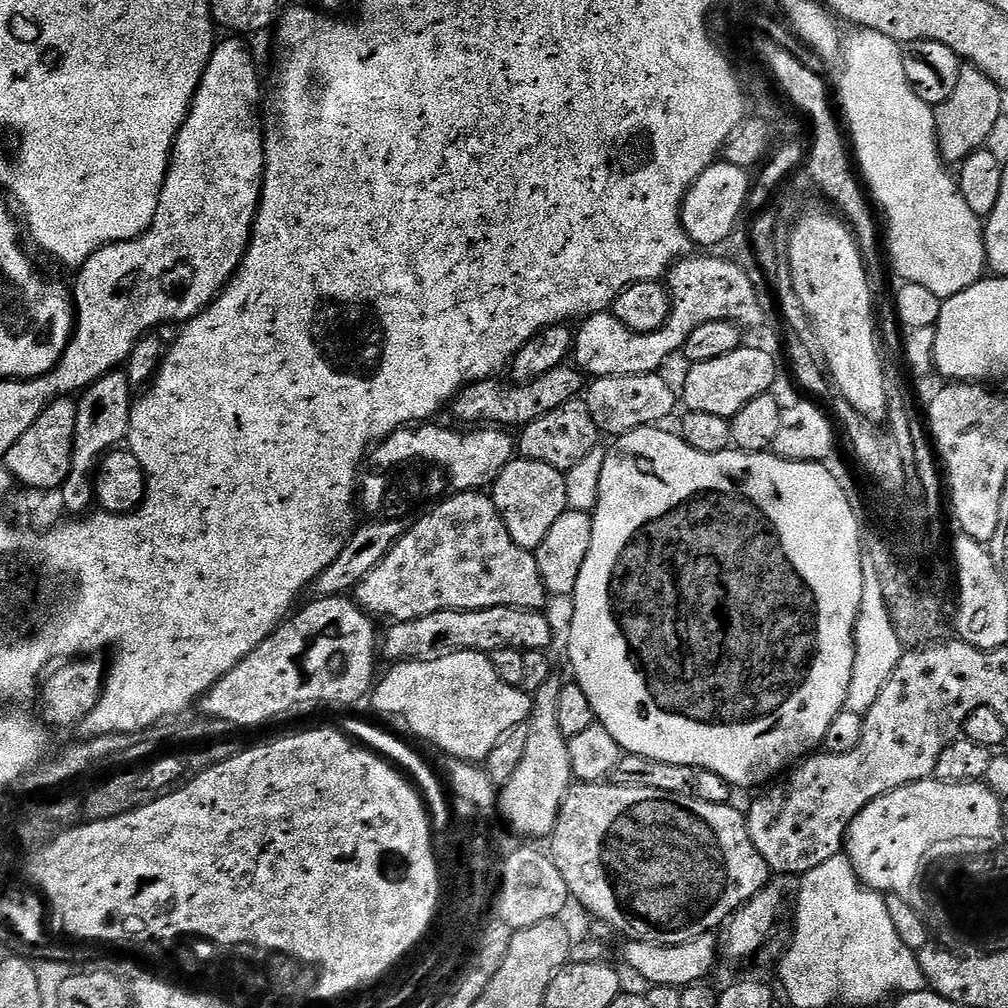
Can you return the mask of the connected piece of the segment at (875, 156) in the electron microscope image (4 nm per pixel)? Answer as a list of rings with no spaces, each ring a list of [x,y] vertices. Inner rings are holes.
[[[862,28],[853,33],[842,44],[844,73],[840,76],[840,108],[844,111],[842,120],[854,149],[855,163],[860,163],[859,175],[871,199],[880,203],[888,219],[888,256],[892,259],[893,270],[901,276],[899,279],[906,284],[926,286],[926,290],[940,297],[941,301],[946,301],[954,294],[974,286],[985,275],[984,224],[981,217],[976,216],[970,206],[966,206],[966,198],[962,198],[957,177],[948,173],[951,171],[940,157],[940,148],[936,145],[933,105],[922,102],[922,98],[918,98],[910,86],[902,66],[903,47],[895,40],[886,38],[886,34],[878,34],[874,30]]]

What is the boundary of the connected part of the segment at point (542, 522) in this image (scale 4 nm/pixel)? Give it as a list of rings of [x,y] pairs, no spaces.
[[[513,458],[500,471],[500,475],[491,485],[490,495],[502,522],[506,522],[506,530],[510,534],[510,538],[514,538],[514,542],[518,542],[518,546],[535,550],[542,542],[542,538],[546,538],[546,534],[550,534],[550,526],[554,526],[554,522],[558,522],[558,518],[562,518],[562,514],[569,511],[564,479],[565,473],[560,472],[554,466],[546,466],[542,462],[534,462],[523,458]]]

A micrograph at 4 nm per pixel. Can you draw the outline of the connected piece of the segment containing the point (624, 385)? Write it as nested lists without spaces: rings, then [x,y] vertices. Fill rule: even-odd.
[[[655,372],[650,374],[638,374],[637,376],[597,376],[587,385],[582,399],[584,405],[590,410],[590,418],[594,418],[596,427],[600,429],[605,437],[615,438],[624,436],[635,428],[647,428],[659,425],[672,412],[672,407],[678,404],[678,396],[672,393],[672,388],[664,384],[660,388],[661,377]]]

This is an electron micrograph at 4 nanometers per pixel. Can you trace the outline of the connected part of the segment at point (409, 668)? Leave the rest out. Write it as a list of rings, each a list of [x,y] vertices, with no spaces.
[[[449,652],[447,654],[437,654],[426,660],[401,660],[393,663],[392,668],[384,677],[381,675],[375,681],[374,687],[370,693],[370,701],[384,716],[397,716],[410,731],[416,736],[421,736],[424,740],[429,740],[436,748],[441,748],[442,751],[448,755],[452,760],[466,760],[469,762],[484,762],[484,759],[495,750],[500,744],[500,739],[503,738],[507,732],[512,732],[516,727],[523,725],[528,717],[532,714],[533,697],[525,692],[523,688],[514,685],[508,685],[498,676],[494,666],[491,664],[491,658],[487,652]]]

